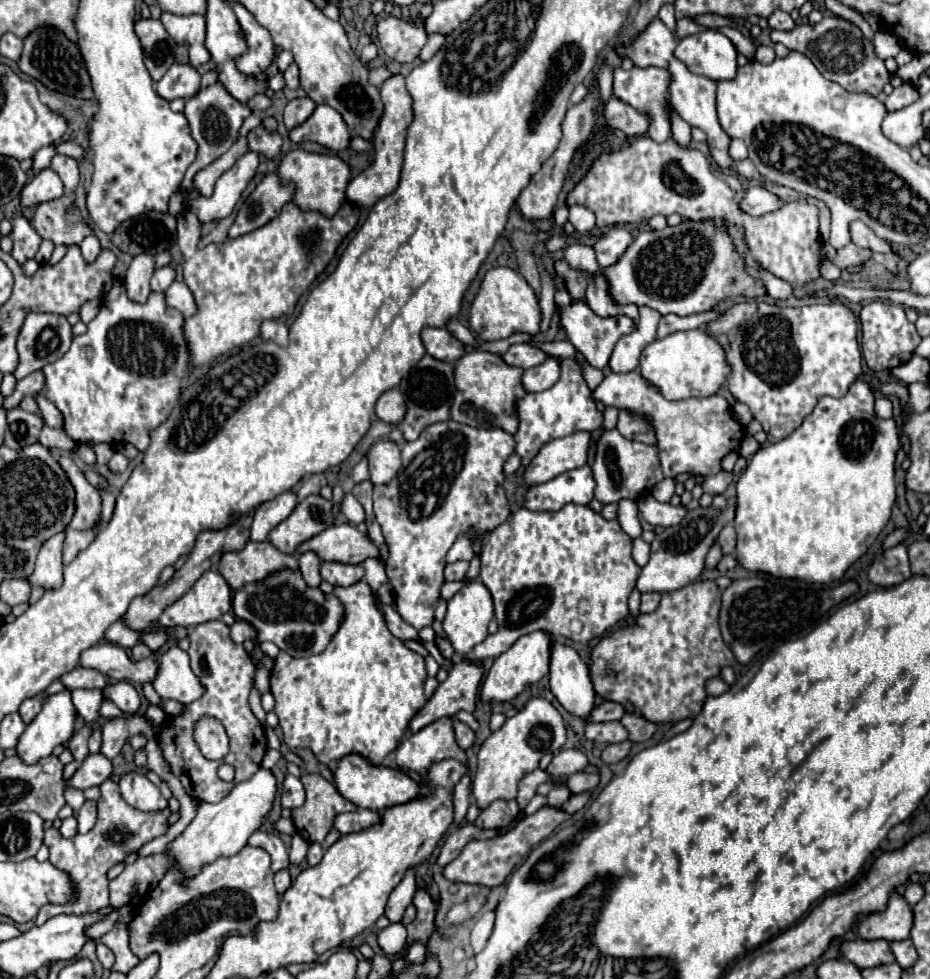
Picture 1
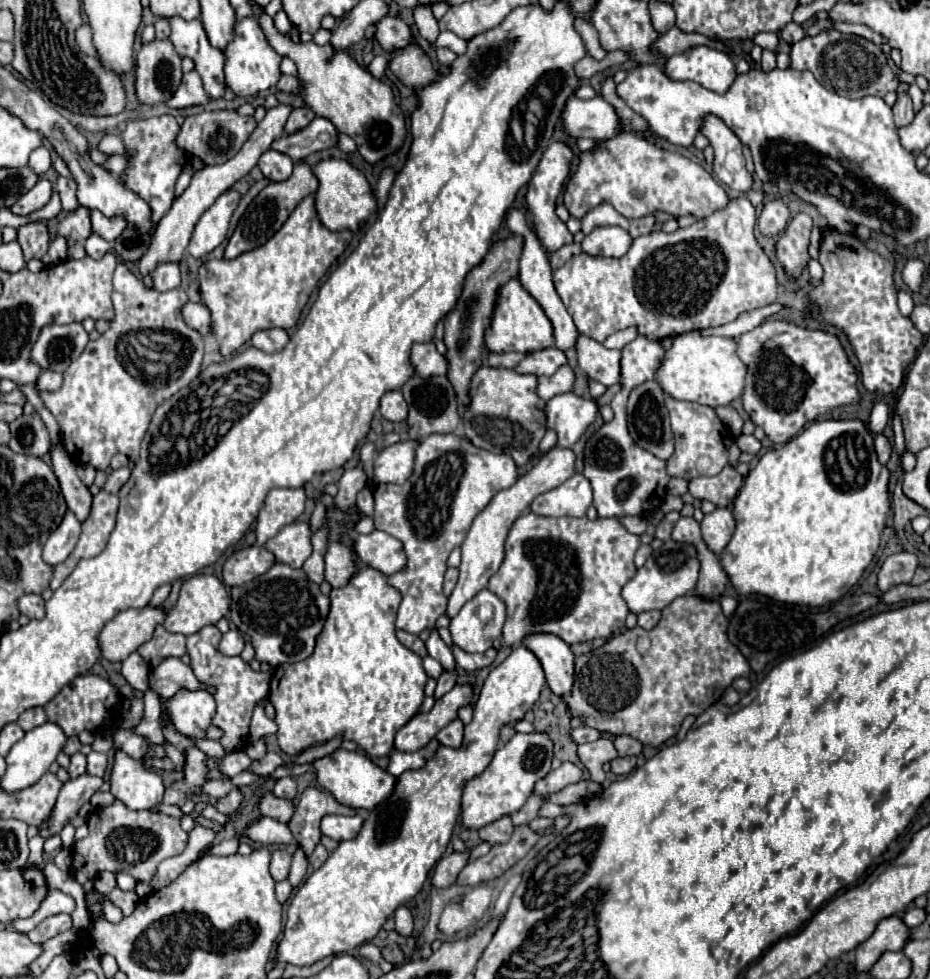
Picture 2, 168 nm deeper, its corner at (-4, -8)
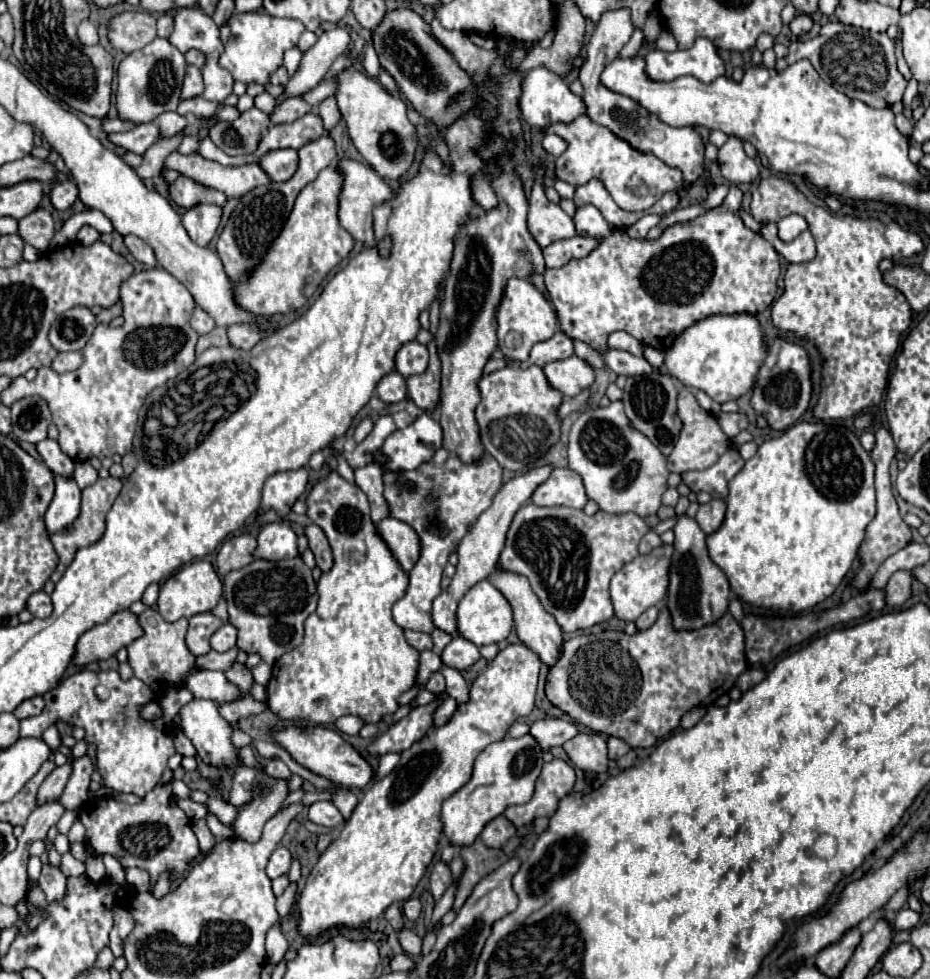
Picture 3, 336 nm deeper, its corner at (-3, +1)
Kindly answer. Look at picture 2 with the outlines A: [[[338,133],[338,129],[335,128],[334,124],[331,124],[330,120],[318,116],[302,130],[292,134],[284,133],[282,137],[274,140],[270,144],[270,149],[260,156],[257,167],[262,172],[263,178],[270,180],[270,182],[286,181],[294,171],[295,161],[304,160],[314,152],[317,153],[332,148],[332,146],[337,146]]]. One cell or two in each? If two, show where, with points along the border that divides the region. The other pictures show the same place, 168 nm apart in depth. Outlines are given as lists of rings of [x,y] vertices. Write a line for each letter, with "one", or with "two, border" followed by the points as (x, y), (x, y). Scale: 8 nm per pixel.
A: two, border (270, 149), (286, 153), (294, 161)

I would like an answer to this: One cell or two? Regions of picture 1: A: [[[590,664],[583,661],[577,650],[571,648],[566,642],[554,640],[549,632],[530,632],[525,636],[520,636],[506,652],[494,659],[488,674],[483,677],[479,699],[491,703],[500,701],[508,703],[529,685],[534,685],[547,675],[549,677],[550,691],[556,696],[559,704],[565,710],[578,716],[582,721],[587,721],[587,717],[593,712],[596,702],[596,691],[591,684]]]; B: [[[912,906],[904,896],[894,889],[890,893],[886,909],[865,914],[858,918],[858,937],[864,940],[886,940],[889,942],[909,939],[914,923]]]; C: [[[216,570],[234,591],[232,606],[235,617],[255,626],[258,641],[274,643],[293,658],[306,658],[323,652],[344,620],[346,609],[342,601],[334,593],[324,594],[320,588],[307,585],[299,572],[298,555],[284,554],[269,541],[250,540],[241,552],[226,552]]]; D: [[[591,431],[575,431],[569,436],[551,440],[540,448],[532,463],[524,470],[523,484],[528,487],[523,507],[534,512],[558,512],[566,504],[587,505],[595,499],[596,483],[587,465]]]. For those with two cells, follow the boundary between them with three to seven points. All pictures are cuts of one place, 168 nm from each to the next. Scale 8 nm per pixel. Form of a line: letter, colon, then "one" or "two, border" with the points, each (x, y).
A: two, border (554, 640), (550, 649), (548, 675)
B: one
C: two, border (298, 571), (289, 568), (282, 569), (263, 579), (248, 582), (234, 592)
D: two, border (586, 465), (563, 471), (548, 481), (533, 483), (528, 487)

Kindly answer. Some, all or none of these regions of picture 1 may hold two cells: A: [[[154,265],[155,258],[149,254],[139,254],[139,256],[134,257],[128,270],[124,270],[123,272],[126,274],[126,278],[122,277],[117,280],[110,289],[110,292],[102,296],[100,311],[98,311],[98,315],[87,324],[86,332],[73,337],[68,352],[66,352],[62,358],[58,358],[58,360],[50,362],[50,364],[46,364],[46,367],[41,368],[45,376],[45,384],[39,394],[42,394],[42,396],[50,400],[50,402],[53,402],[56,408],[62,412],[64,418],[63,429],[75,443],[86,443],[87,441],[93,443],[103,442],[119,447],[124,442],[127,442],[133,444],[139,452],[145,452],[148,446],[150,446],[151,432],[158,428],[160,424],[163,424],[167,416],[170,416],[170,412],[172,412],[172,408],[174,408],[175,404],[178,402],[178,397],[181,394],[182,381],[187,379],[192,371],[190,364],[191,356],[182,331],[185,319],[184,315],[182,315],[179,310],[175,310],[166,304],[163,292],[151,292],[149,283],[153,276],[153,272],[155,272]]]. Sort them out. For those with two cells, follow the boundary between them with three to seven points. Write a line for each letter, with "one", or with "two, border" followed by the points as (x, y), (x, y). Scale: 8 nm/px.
A: two, border (121, 279), (127, 296), (138, 303), (144, 303), (151, 292)

